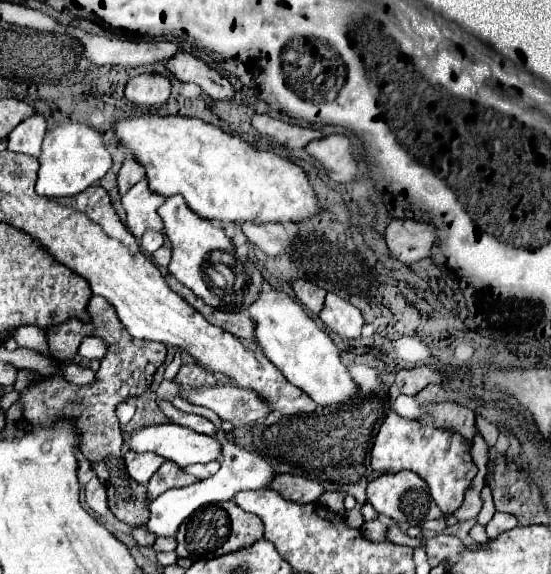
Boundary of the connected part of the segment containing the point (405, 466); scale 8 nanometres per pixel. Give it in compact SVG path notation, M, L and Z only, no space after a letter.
M389 412L379 426L371 448L371 468L377 472L393 474L401 470L417 472L429 484L431 496L443 514L453 514L461 506L463 494L467 490L465 482L471 482L477 474L477 466L469 456L469 446L459 434L451 430L431 428L423 422L405 420L395 412Z

